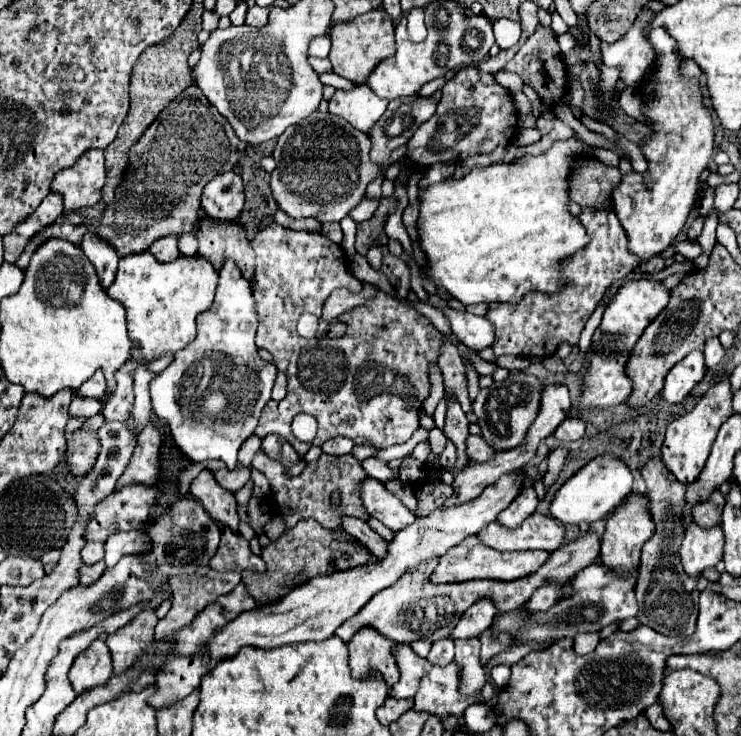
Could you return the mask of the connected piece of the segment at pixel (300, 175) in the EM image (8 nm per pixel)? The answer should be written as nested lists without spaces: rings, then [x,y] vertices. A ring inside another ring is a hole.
[[[312,112],[306,120],[290,126],[274,148],[276,170],[272,172],[272,194],[282,212],[292,218],[316,218],[318,222],[340,222],[352,208],[356,208],[366,194],[366,186],[380,176],[380,168],[370,162],[370,140],[364,132],[358,132],[340,116],[330,112]]]

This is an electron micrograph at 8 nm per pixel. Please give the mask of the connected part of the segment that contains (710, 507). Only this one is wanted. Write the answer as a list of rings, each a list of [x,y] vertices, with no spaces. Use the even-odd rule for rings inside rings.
[[[716,488],[716,490],[712,490],[712,494],[706,500],[696,502],[692,508],[694,522],[702,524],[702,528],[708,528],[710,524],[720,524],[722,500],[724,500],[724,496],[722,496],[720,488]]]

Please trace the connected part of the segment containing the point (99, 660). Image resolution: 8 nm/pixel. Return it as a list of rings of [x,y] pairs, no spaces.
[[[94,640],[84,652],[76,656],[70,668],[70,682],[76,694],[104,684],[112,676],[112,658],[108,646],[102,640]]]

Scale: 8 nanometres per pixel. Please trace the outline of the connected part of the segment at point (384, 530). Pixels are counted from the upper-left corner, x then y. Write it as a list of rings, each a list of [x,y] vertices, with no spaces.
[[[370,517],[369,519],[370,520],[368,520],[368,522],[367,522],[369,524],[369,526],[375,532],[377,532],[382,538],[384,538],[384,540],[386,540],[386,542],[390,542],[390,540],[392,540],[392,538],[394,537],[394,532],[391,531],[386,526],[384,526],[384,524],[382,524],[382,522],[380,522],[376,518]]]

